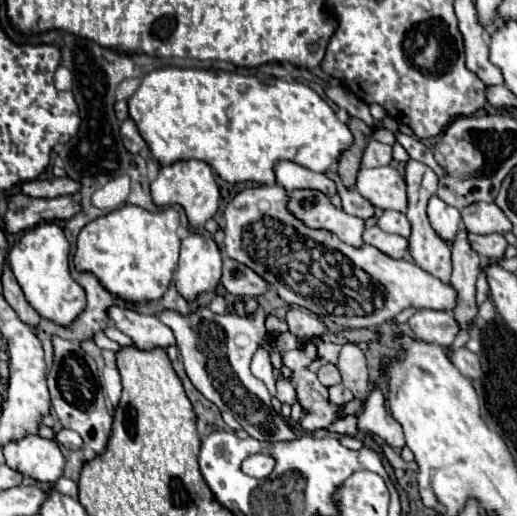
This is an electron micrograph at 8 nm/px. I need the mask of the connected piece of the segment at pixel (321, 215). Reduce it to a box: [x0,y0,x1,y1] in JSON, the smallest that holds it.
[289,190,363,246]

